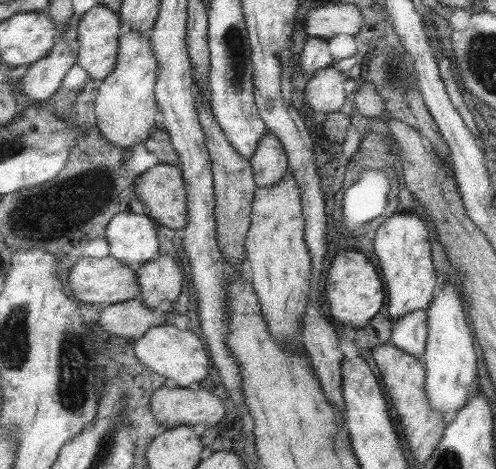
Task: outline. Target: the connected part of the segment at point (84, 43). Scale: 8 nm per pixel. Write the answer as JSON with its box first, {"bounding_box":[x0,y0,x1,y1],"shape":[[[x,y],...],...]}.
{"bounding_box":[74,5,120,81],"shape":[[[105,5],[92,6],[74,23],[75,40],[78,50],[75,52],[75,63],[79,65],[89,78],[101,81],[113,70],[117,58],[117,45],[120,27],[119,17],[115,11]]]}

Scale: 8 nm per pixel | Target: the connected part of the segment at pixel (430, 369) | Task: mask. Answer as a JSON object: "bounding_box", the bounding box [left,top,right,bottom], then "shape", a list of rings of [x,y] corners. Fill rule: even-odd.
{"bounding_box":[419,282,478,424],"shape":[[[443,282],[439,286],[439,293],[431,299],[426,312],[426,339],[424,353],[419,358],[422,363],[425,378],[425,397],[431,410],[438,412],[443,417],[443,422],[447,424],[452,421],[456,412],[467,404],[473,393],[478,388],[478,378],[475,369],[475,352],[473,351],[472,334],[465,315],[465,304],[463,304],[457,287],[448,282]]]}

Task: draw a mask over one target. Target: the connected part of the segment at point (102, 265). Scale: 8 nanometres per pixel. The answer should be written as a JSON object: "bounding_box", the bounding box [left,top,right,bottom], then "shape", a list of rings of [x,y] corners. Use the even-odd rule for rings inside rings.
{"bounding_box":[67,256,139,306],"shape":[[[109,256],[104,258],[80,257],[70,268],[67,287],[67,293],[71,298],[79,302],[102,306],[137,298],[139,292],[135,272]]]}

